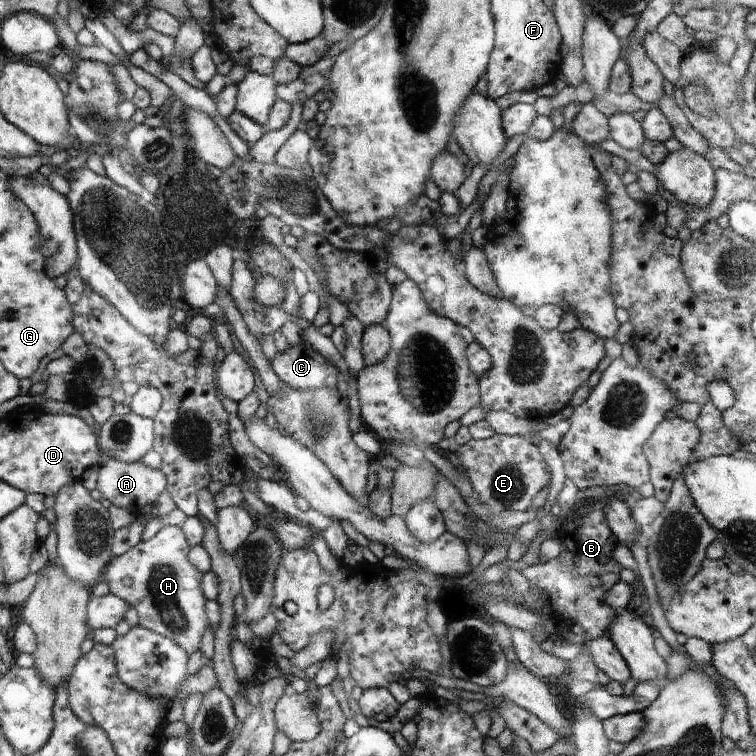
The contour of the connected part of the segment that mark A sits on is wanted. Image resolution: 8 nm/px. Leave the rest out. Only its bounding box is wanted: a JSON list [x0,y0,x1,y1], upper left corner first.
[97,459,167,514]

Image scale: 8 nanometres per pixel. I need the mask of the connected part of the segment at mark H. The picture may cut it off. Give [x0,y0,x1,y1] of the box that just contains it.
[105,525,209,654]

